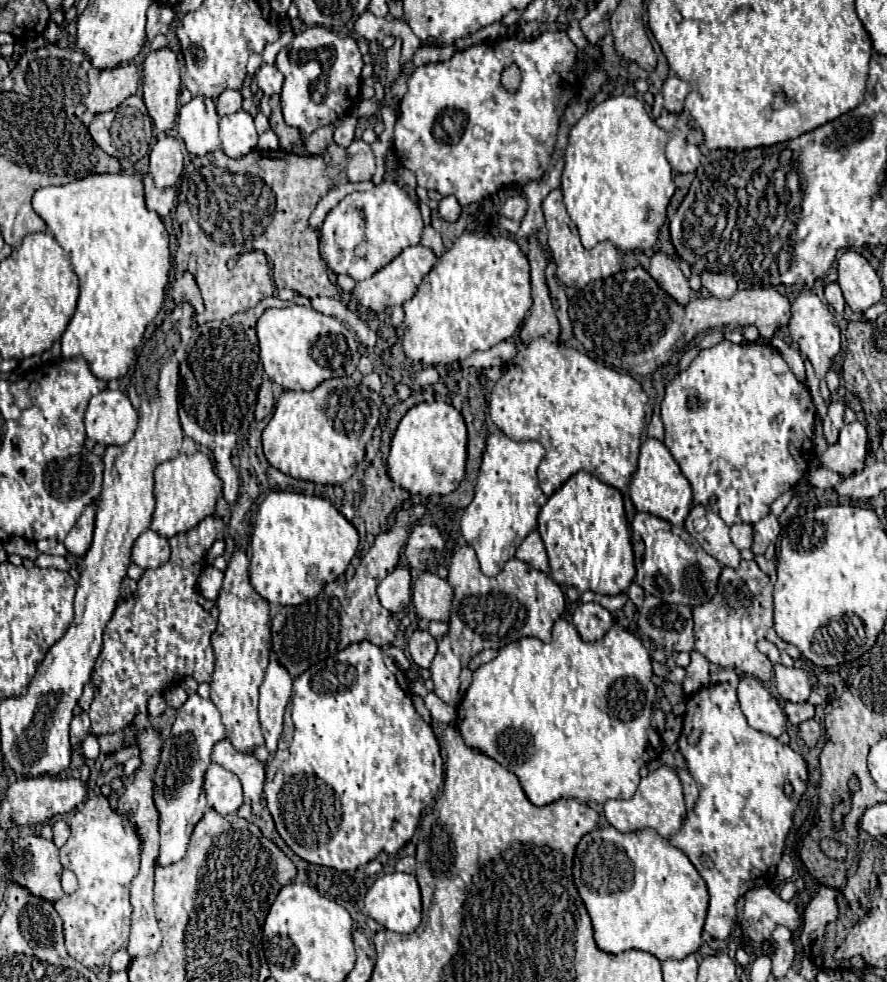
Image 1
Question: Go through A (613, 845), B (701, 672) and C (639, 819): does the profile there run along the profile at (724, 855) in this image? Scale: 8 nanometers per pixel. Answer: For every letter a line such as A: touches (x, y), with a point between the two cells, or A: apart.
A: touches (700, 876)
B: touches (699, 690)
C: touches (680, 827)

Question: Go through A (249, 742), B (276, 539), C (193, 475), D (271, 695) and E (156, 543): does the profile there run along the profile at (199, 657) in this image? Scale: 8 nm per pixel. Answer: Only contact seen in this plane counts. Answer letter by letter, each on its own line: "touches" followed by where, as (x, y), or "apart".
A: touches (213, 651)
B: apart
C: touches (192, 527)
D: apart
E: touches (166, 561)

